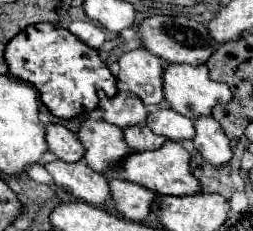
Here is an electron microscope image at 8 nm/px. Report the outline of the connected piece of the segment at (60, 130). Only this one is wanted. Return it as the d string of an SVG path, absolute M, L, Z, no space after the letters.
M45 125L45 141L49 145L49 151L65 163L77 163L85 155L85 149L79 143L77 135L63 125Z

